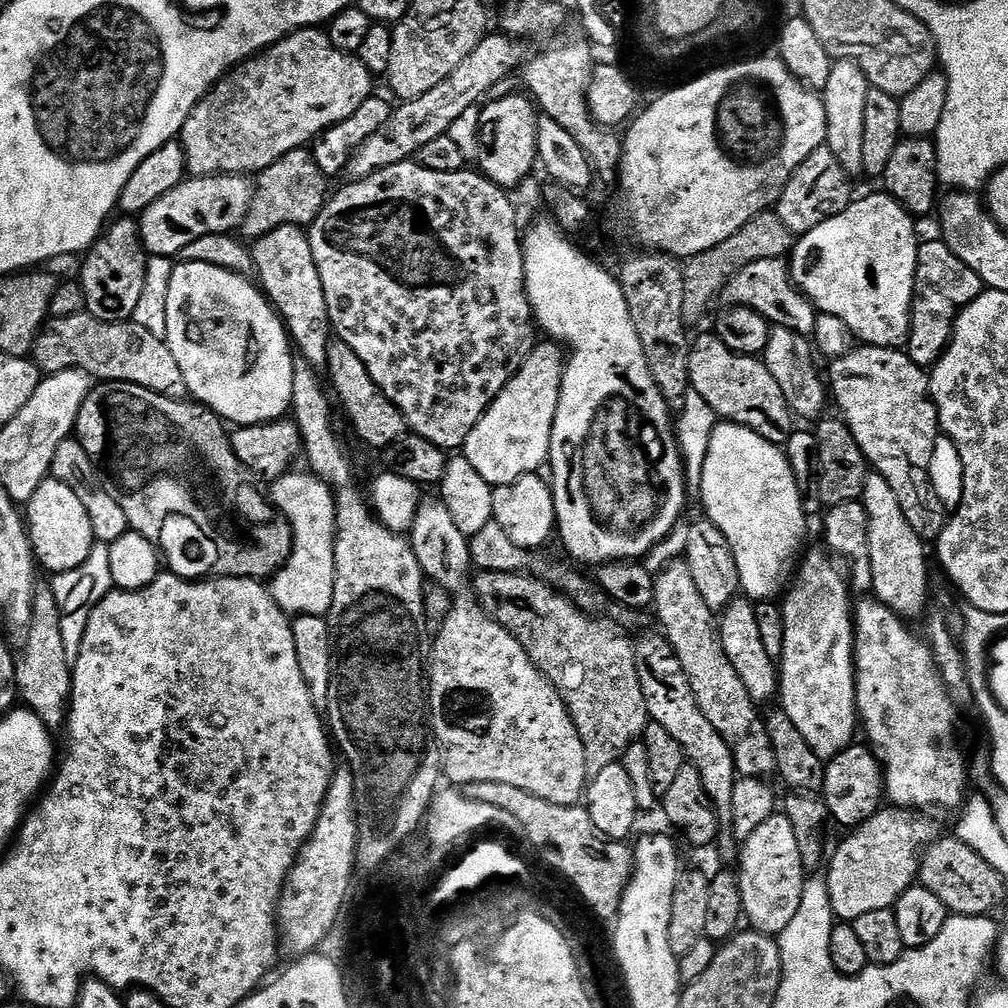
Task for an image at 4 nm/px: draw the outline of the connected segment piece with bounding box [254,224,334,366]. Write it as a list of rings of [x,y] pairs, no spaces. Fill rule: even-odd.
[[[282,224],[270,230],[265,236],[261,236],[254,244],[254,266],[260,270],[262,276],[263,291],[266,293],[269,301],[274,305],[277,312],[280,313],[291,339],[300,342],[306,350],[305,355],[311,360],[311,363],[317,366],[324,366],[330,360],[330,344],[328,348],[328,339],[334,333],[332,315],[328,312],[328,299],[326,290],[322,284],[320,270],[316,265],[316,258],[312,253],[312,241],[309,233],[298,224]]]

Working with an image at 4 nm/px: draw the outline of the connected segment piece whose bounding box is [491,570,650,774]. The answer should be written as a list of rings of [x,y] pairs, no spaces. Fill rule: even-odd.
[[[524,570],[507,572],[504,576],[492,576],[492,604],[494,615],[505,628],[526,641],[533,660],[540,665],[549,680],[565,697],[570,698],[570,711],[586,750],[586,766],[595,774],[606,766],[617,763],[624,751],[637,743],[650,723],[648,699],[640,681],[640,661],[636,658],[633,637],[624,633],[620,624],[603,620],[600,616],[587,616],[581,605],[559,587],[551,588],[536,576],[527,576]]]

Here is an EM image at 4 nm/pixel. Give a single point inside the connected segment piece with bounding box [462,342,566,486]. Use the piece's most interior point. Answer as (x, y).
(512, 440)

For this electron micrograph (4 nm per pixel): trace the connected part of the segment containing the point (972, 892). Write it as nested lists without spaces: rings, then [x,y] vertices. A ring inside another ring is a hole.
[[[955,834],[948,836],[941,835],[932,841],[927,848],[924,849],[920,857],[920,874],[919,883],[925,888],[934,890],[942,902],[946,902],[949,913],[957,916],[987,916],[995,913],[995,908],[1004,900],[1004,884],[1005,877],[1000,872],[990,866],[990,862],[971,847],[971,845],[960,840]]]

